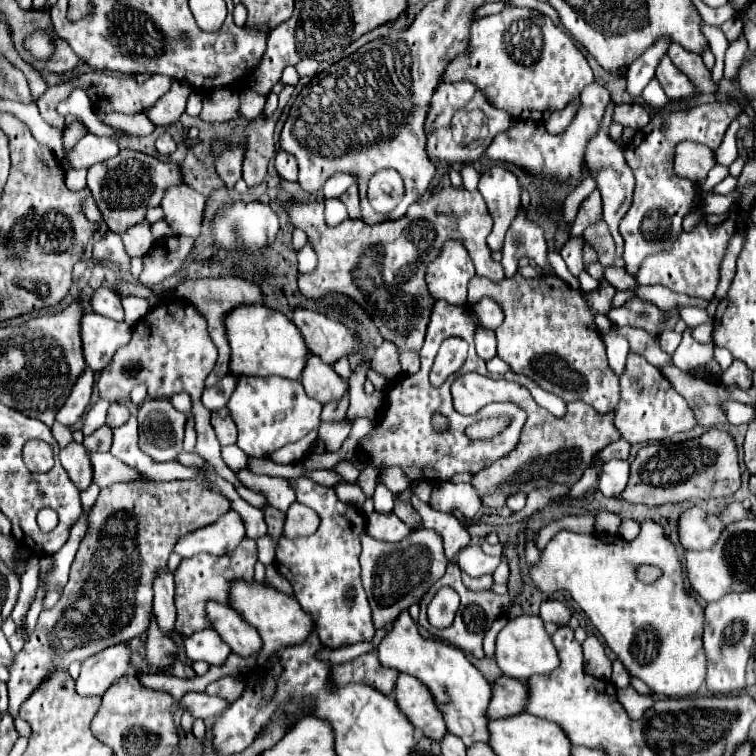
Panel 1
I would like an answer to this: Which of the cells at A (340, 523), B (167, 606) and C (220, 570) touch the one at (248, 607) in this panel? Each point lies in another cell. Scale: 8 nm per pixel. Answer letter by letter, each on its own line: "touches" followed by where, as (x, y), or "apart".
A: touches (307, 611)
B: apart
C: touches (231, 586)

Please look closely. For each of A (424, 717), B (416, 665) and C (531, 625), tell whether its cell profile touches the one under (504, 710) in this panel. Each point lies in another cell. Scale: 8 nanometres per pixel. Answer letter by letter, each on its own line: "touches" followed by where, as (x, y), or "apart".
A: apart
B: touches (489, 702)
C: touches (514, 678)

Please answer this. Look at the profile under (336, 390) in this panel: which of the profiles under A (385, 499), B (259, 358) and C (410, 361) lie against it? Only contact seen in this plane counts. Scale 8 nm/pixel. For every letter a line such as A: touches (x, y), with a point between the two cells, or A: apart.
A: apart
B: touches (305, 366)
C: apart

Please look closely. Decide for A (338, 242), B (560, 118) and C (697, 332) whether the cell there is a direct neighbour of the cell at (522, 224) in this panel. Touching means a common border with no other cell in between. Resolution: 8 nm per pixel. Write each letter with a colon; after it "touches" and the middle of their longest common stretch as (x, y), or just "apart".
A: touches (502, 269)
B: apart
C: apart

